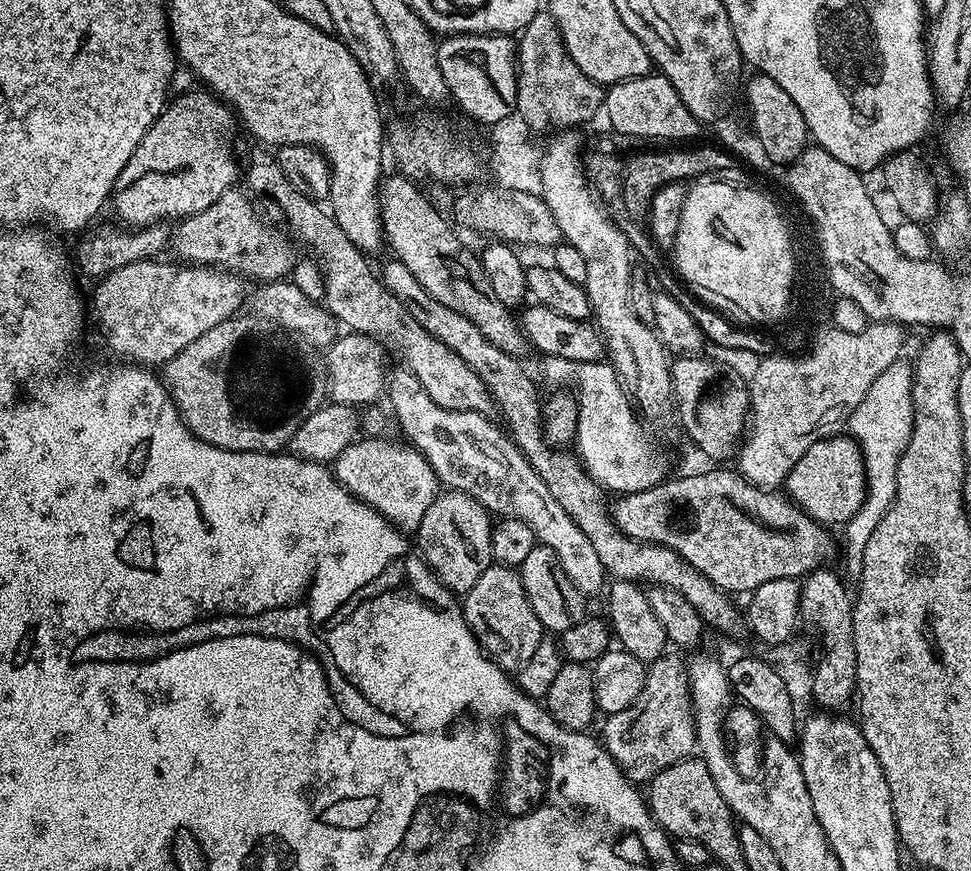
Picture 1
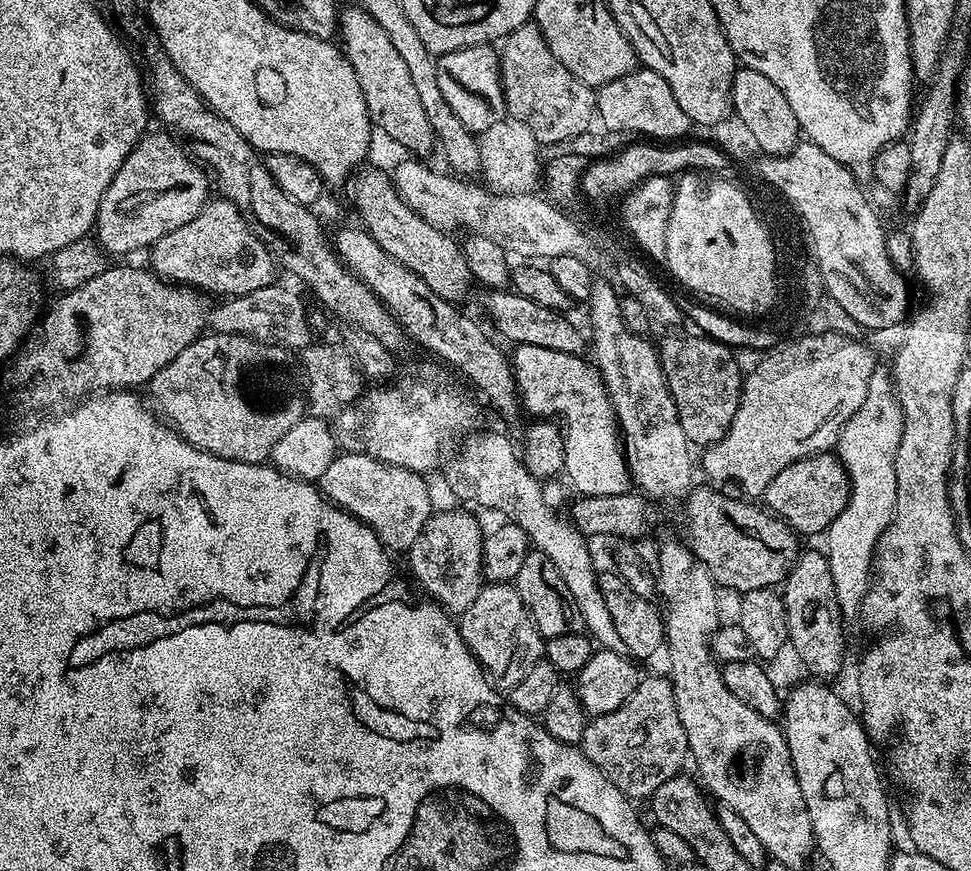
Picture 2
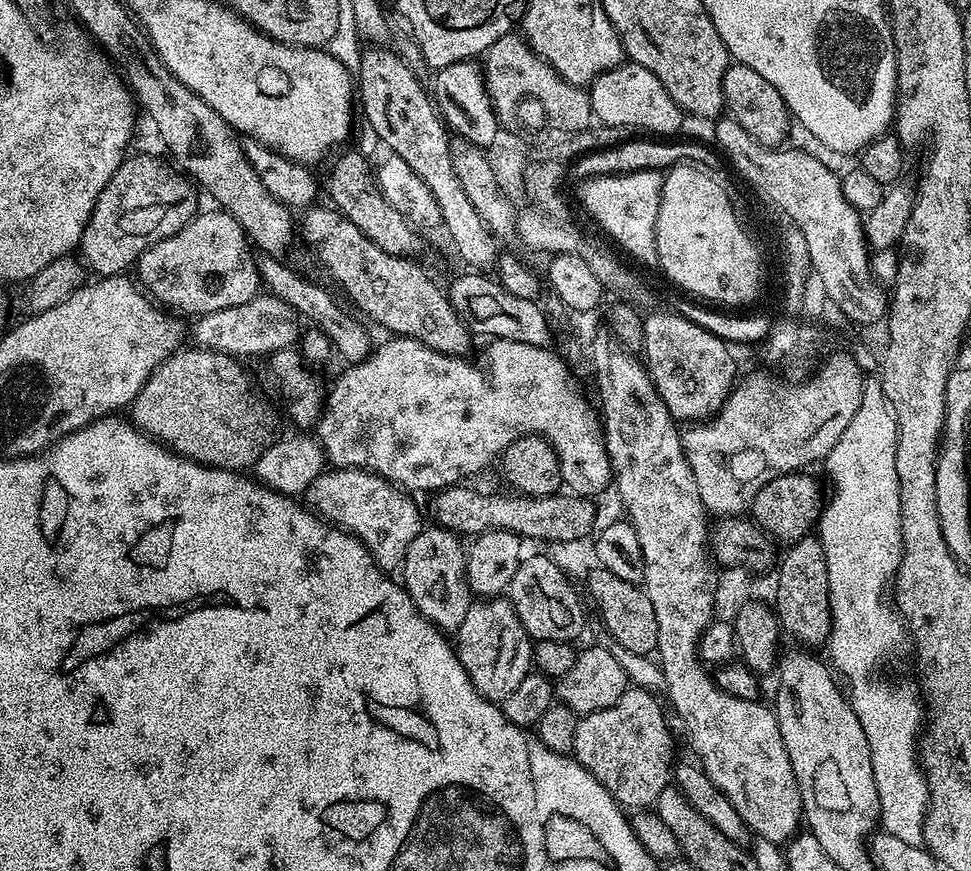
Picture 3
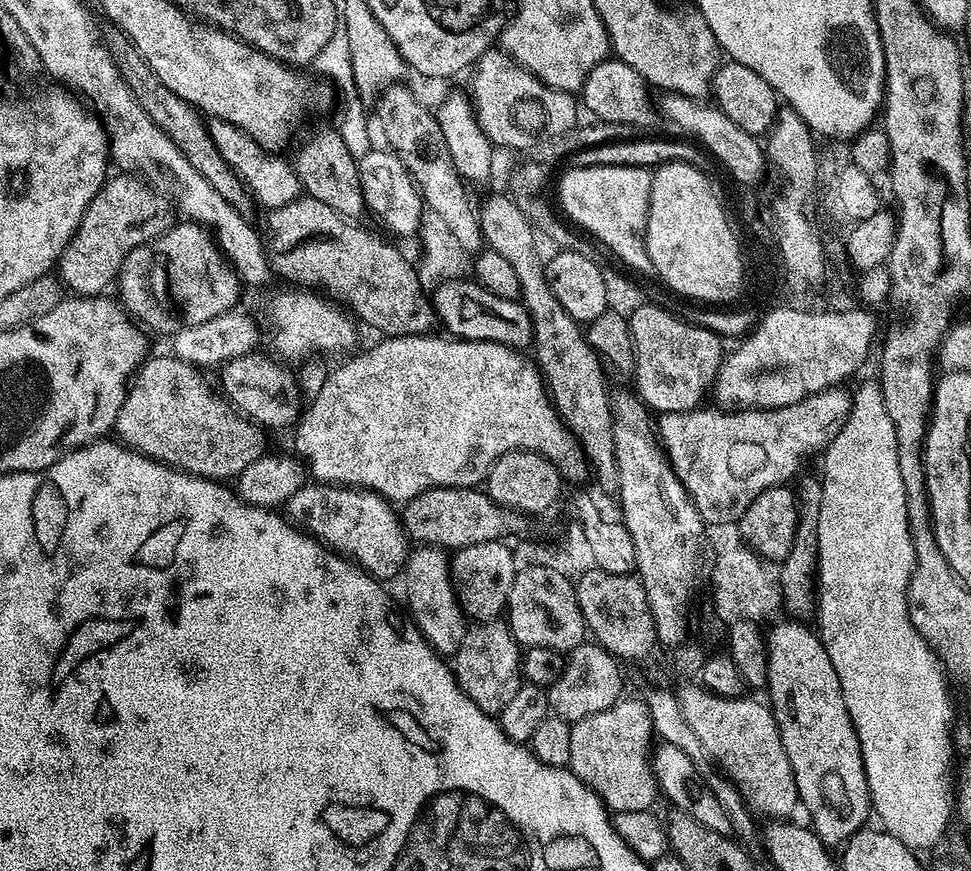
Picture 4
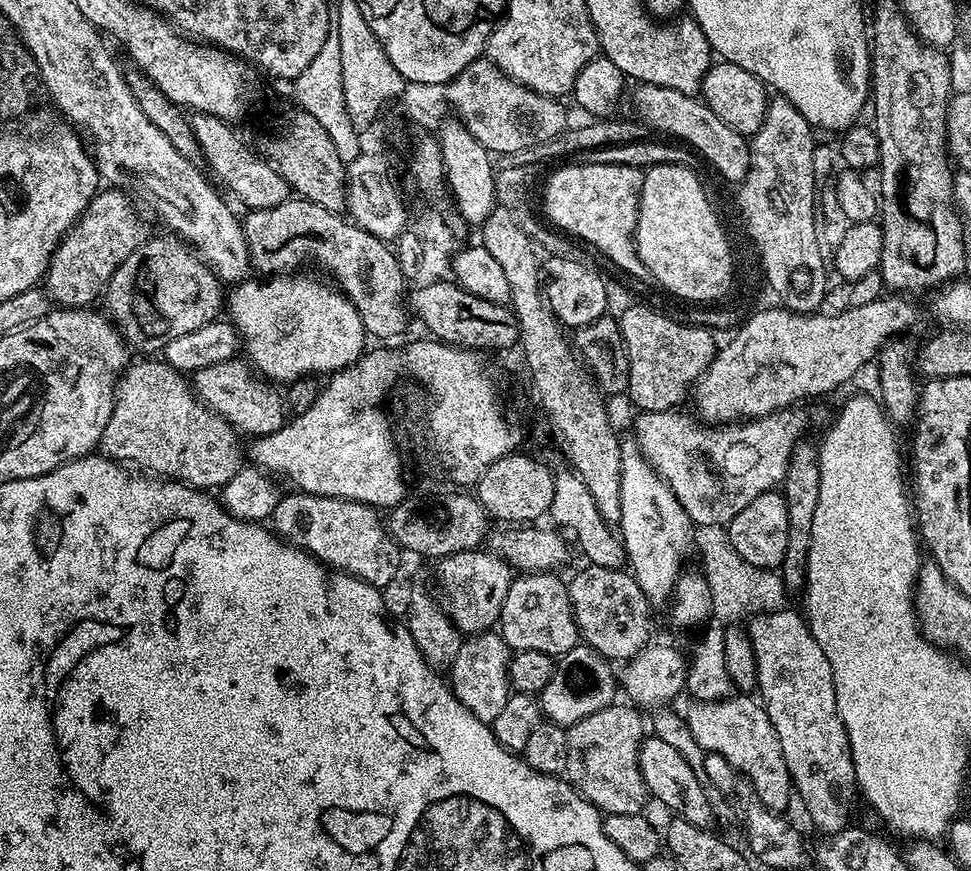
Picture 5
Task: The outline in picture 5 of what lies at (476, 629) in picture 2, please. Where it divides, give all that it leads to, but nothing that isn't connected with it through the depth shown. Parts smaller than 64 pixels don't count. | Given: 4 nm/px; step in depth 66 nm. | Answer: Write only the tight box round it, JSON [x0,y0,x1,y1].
[450,630,510,726]

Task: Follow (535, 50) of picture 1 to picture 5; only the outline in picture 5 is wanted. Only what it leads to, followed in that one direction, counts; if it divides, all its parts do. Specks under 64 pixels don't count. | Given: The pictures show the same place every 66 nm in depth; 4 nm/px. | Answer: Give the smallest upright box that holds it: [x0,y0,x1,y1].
[443,58,565,154]

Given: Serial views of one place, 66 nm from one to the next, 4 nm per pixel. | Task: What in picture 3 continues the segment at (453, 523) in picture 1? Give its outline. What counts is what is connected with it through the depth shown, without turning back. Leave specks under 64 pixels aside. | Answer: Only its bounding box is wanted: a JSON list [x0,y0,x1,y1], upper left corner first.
[402,527,474,634]

